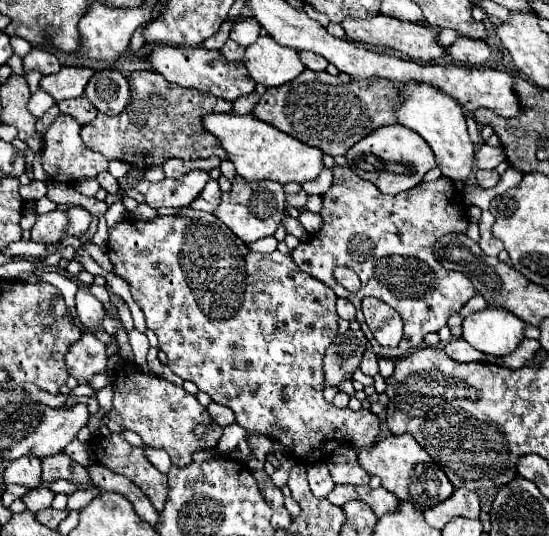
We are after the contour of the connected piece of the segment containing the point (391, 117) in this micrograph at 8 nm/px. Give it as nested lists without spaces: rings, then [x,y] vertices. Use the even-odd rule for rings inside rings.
[[[305,69],[293,81],[279,87],[269,87],[253,109],[253,115],[299,139],[301,143],[337,157],[345,155],[357,141],[361,141],[375,129],[383,125],[395,125],[399,101],[399,89],[391,81],[379,79],[341,83],[339,77],[333,77],[325,71],[315,73]],[[389,101],[393,101],[393,105]]]

